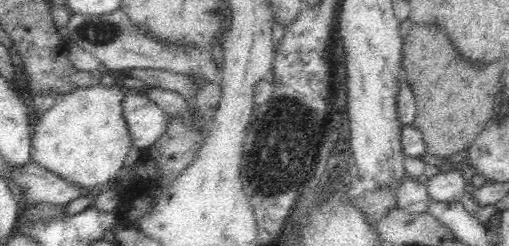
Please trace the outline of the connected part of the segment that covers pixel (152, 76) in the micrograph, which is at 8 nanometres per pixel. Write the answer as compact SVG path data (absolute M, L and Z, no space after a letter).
M125 69L121 70L124 77L133 77L143 81L149 87L161 87L171 91L176 91L182 96L195 95L195 84L191 78L185 78L183 74L176 74L171 70L163 69Z

